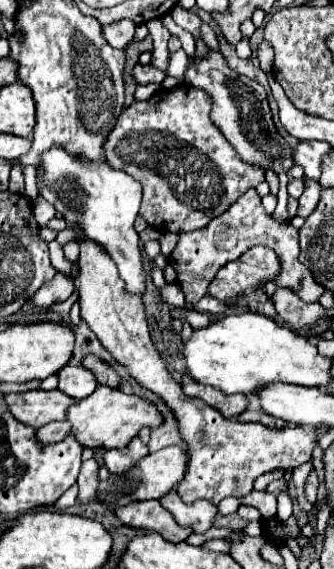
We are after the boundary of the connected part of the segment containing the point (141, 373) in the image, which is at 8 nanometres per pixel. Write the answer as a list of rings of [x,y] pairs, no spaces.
[[[84,238],[84,242],[80,242],[77,262],[79,273],[76,289],[82,320],[90,326],[90,330],[114,356],[114,360],[120,362],[140,386],[148,388],[164,400],[178,422],[184,450],[190,456],[188,474],[184,476],[184,480],[180,480],[176,488],[184,502],[192,504],[204,498],[218,506],[218,502],[226,496],[246,496],[252,490],[254,480],[264,472],[276,468],[290,470],[304,462],[310,462],[316,432],[306,432],[302,426],[272,430],[264,424],[228,420],[206,402],[186,396],[180,384],[176,384],[174,378],[168,374],[162,358],[152,346],[142,296],[128,296],[128,292],[124,292],[124,282],[120,280],[110,254],[104,252],[96,242]]]

